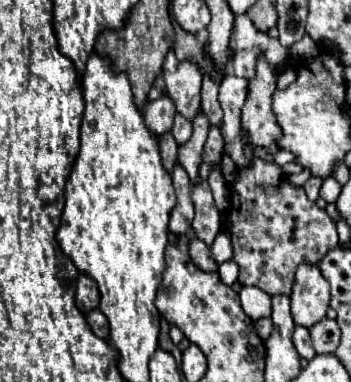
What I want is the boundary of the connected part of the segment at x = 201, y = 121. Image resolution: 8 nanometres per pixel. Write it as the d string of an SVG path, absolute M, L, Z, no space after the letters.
M202 110L192 120L192 126L194 126L194 130L192 130L190 140L178 146L178 162L188 172L190 180L198 182L198 162L202 162L202 150L206 144L208 128L210 128L210 122Z

